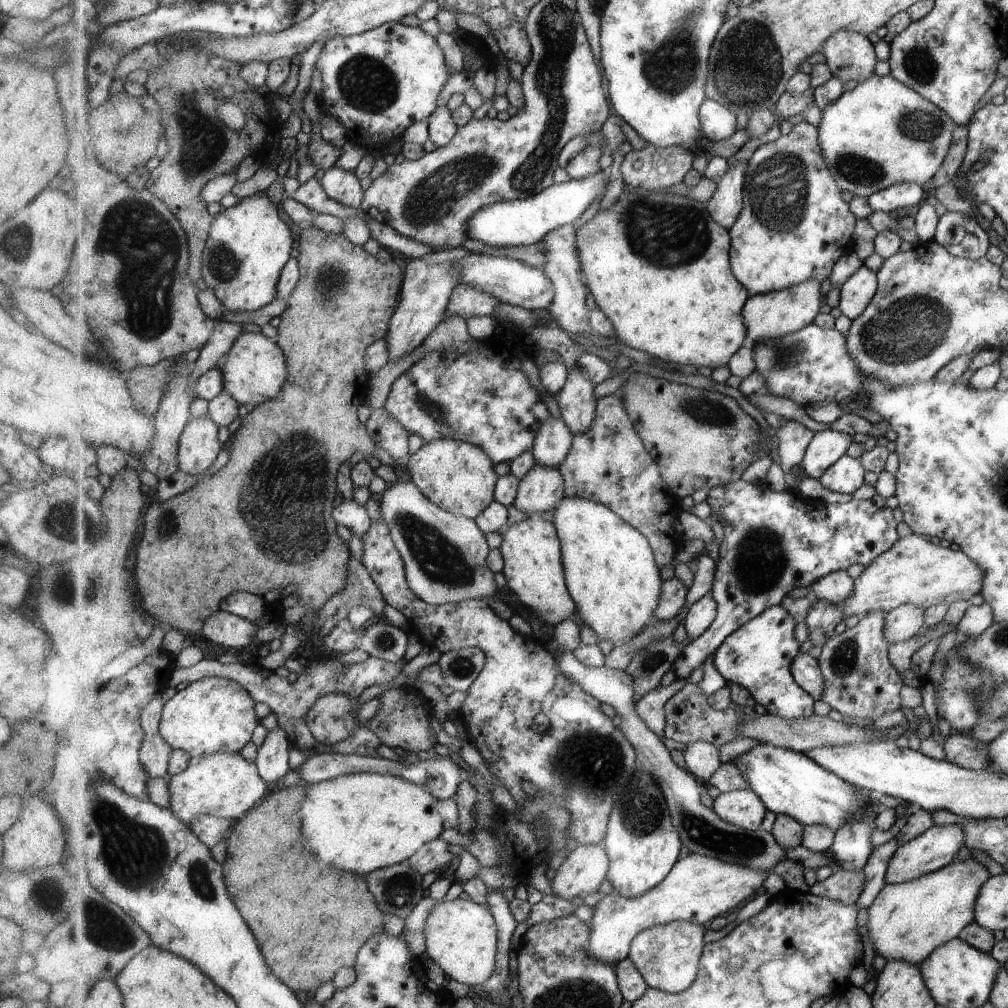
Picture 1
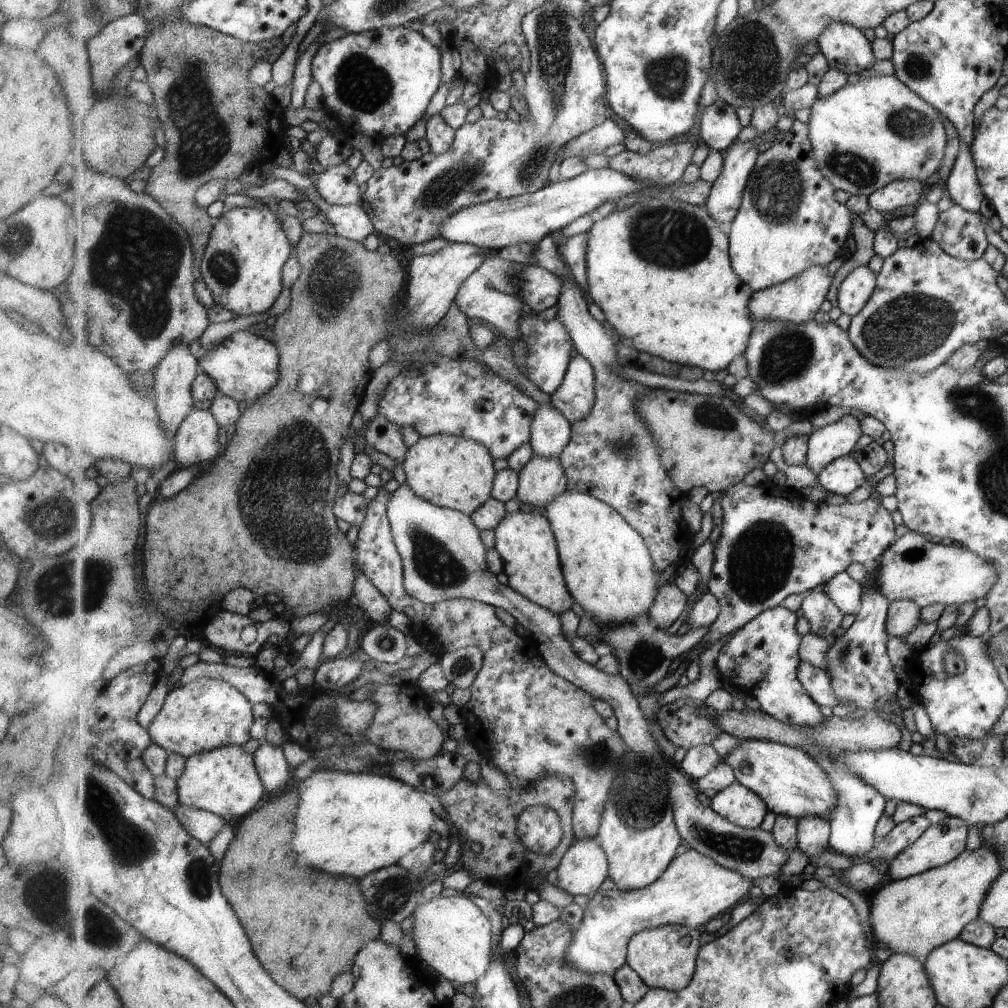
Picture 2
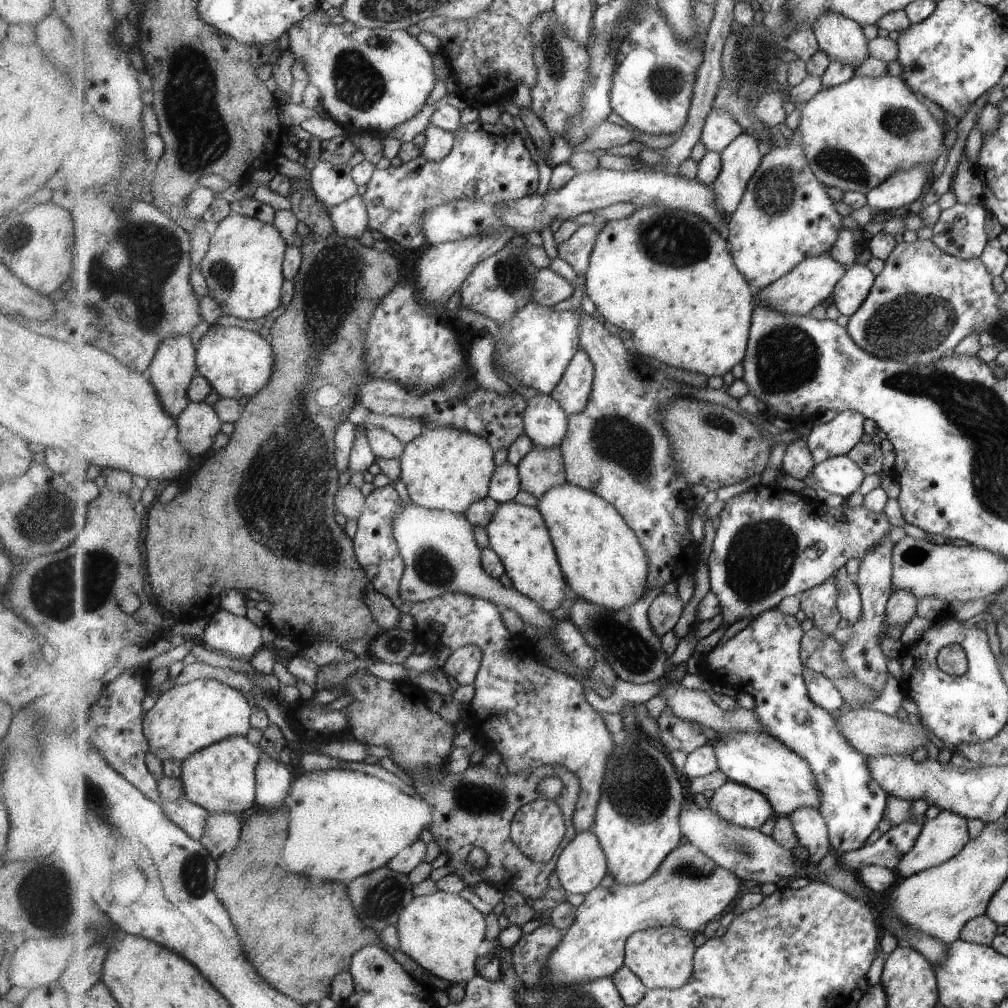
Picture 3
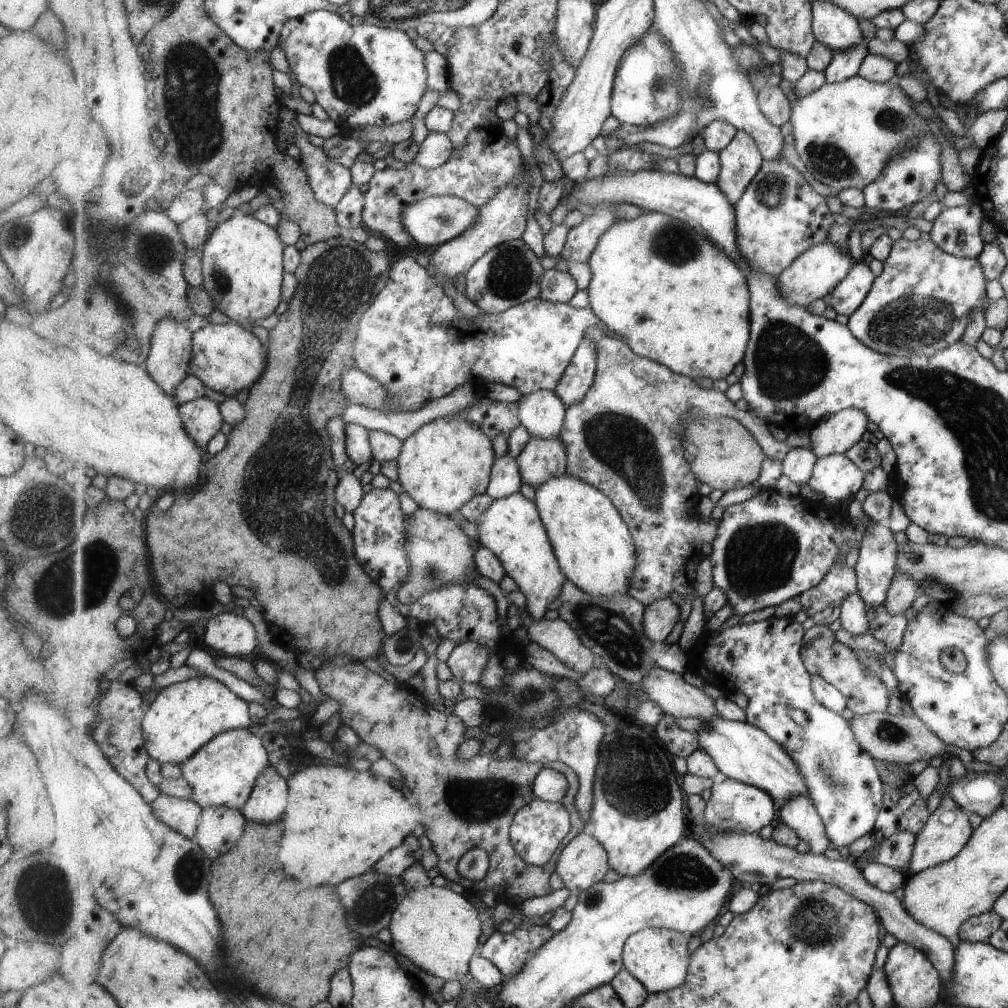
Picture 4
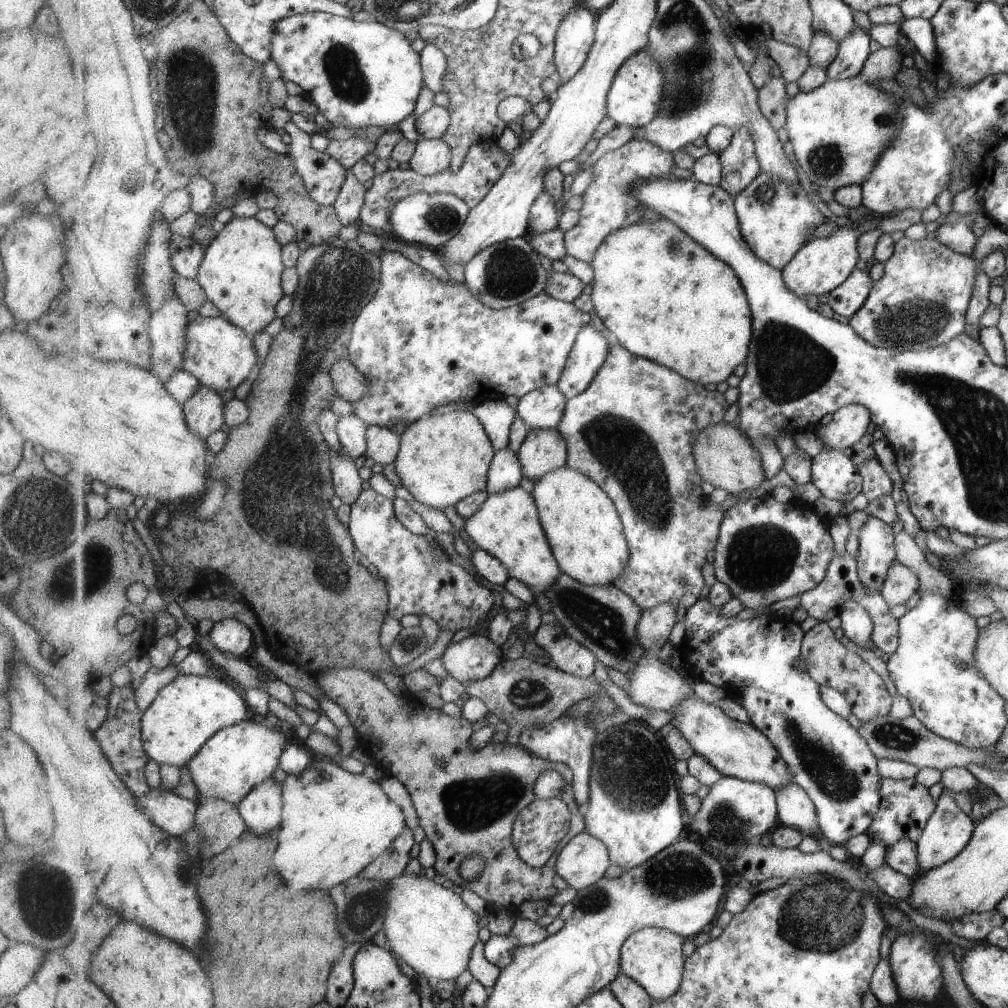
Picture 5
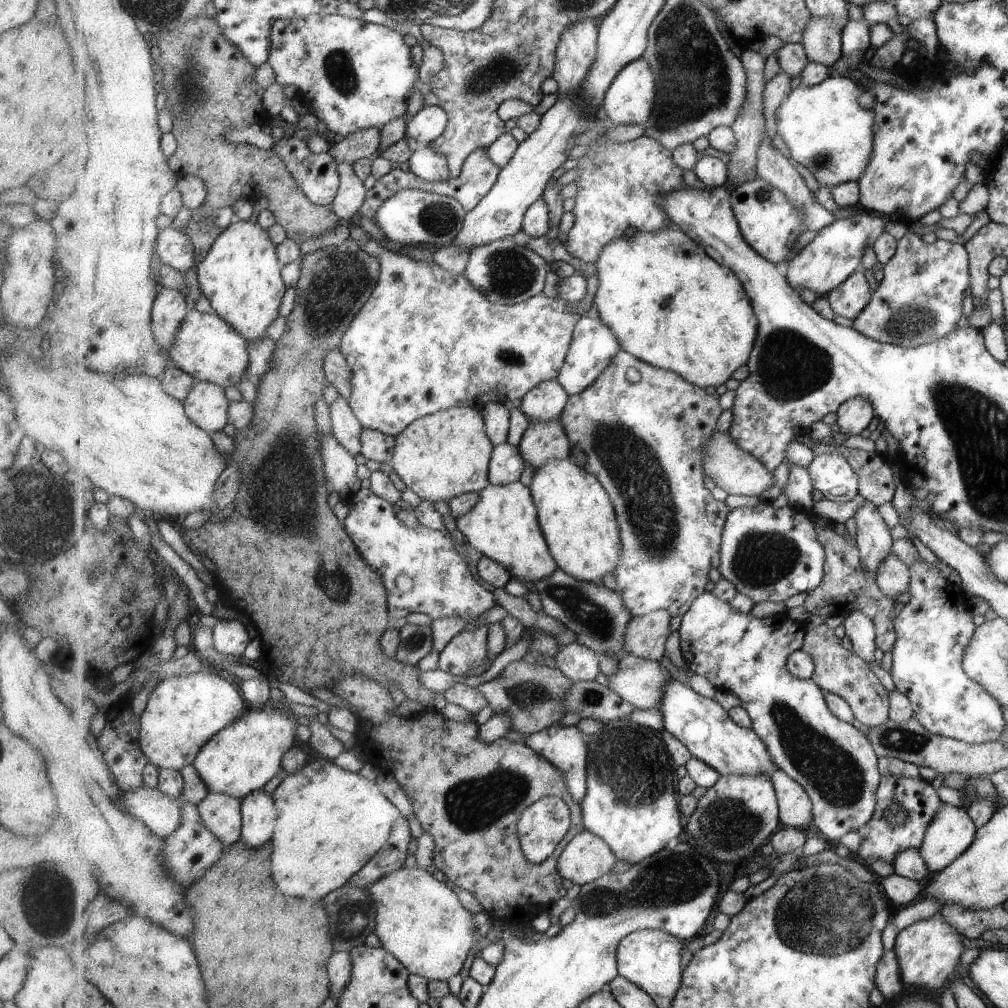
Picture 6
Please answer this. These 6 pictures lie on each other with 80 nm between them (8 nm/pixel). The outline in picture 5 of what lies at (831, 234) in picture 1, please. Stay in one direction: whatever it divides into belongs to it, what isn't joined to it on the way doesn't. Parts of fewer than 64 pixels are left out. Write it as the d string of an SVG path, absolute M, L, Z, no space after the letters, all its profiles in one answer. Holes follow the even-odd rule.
M762 172L734 200L743 237L757 256L781 271L810 242L809 232L815 232L826 220L811 200L805 183L799 188L791 188L787 182L777 180L767 172Z

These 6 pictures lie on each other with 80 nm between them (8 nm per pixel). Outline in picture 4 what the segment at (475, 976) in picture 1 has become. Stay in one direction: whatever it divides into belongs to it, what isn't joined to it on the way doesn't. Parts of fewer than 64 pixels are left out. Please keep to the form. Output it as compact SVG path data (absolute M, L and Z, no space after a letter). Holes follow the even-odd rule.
M449 887L416 889L403 899L394 910L389 930L391 930L392 945L401 955L406 957L414 966L427 974L442 978L445 981L463 981L470 972L470 964L479 948L483 944L483 919L485 914L475 908L472 902Z

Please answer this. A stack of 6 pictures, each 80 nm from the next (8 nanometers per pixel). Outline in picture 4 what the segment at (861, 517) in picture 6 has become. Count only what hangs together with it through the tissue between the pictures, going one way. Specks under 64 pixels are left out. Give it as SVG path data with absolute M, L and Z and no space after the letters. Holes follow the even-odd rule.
M876 522L876 526L868 533L859 550L859 558L855 569L858 574L858 593L867 603L869 618L872 618L876 607L883 605L886 600L886 592L894 576L895 553L898 544L895 543L892 532L888 528Z

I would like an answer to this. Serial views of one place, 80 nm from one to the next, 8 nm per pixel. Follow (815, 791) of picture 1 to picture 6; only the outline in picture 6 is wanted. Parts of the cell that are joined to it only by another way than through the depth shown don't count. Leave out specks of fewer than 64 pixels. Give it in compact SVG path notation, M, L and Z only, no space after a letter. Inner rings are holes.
M671 678L665 686L659 706L663 717L663 730L667 731L689 748L691 754L715 768L722 776L729 774L767 774L778 770L771 758L769 748L754 729L743 728L730 716L717 700L697 694L689 686Z

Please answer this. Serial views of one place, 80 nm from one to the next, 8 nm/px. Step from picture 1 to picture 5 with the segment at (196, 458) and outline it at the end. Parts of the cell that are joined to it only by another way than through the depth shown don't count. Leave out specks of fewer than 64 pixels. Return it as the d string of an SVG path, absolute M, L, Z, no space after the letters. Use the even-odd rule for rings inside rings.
M208 387L205 393L197 392L189 402L183 404L187 424L205 439L221 431L223 424L226 424L225 407L226 403L221 400L219 391Z

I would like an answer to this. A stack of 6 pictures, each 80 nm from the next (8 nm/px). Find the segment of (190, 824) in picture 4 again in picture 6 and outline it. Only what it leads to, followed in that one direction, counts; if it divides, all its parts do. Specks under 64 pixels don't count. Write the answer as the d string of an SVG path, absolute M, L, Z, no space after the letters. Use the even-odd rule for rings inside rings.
M141 786L135 792L123 792L121 802L123 812L143 820L159 838L169 837L181 826L183 800L169 798L167 794L161 794L158 788Z

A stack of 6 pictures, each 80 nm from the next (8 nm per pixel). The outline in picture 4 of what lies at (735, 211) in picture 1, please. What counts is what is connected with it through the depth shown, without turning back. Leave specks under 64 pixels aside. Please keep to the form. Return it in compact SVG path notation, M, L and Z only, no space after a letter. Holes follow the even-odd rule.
M737 131L730 145L720 152L720 159L721 177L716 183L735 205L762 169L765 158L752 134Z

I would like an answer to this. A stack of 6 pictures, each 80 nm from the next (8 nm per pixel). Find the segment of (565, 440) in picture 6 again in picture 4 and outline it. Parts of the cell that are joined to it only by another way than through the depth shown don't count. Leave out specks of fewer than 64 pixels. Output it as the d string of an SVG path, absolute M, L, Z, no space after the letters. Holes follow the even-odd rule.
M533 435L516 459L523 482L534 490L541 488L548 480L567 474L568 454L560 436L544 439Z

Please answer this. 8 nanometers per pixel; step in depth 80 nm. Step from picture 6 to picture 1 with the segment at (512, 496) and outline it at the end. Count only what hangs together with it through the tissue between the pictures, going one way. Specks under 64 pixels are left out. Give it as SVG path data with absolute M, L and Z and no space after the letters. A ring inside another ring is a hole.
M527 516L509 527L502 536L503 542L500 547L506 560L506 567L502 573L507 580L507 591L518 598L519 603L528 606L533 613L538 613L539 619L552 625L573 616L578 606L567 586L562 540L555 523L542 517Z

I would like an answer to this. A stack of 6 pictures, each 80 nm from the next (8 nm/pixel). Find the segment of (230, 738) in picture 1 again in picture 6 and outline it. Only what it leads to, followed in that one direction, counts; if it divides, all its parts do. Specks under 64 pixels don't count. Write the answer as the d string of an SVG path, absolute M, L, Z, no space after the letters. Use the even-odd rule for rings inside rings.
M193 672L161 679L161 682L149 694L147 707L139 722L143 753L146 754L151 764L155 764L160 769L182 771L184 767L194 765L205 744L245 712L246 700L243 700L243 697L237 686L233 686L229 680L215 674Z

